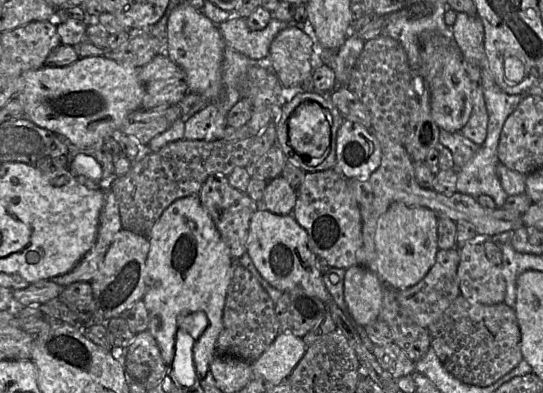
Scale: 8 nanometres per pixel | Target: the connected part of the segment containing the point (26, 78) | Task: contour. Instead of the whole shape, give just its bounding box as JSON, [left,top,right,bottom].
[17,56,145,149]

